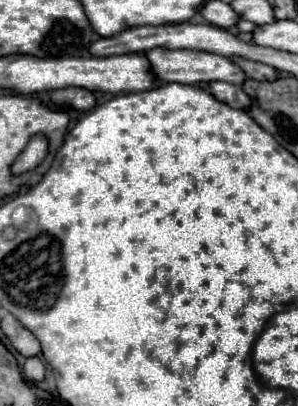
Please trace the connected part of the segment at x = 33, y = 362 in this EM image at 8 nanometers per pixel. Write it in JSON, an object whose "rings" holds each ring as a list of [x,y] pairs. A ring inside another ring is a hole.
{"rings":[[[38,356],[26,358],[26,362],[24,362],[24,374],[26,374],[26,378],[28,378],[28,380],[38,382],[38,380],[42,380],[42,378],[44,378],[44,372],[46,372],[44,362],[42,362]]]}

